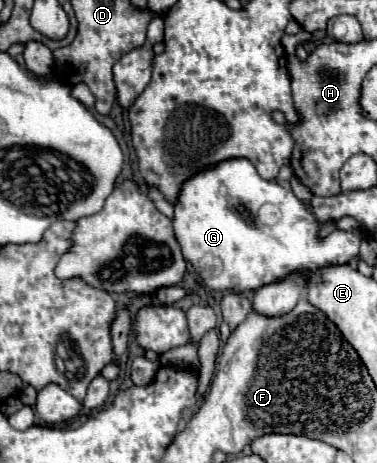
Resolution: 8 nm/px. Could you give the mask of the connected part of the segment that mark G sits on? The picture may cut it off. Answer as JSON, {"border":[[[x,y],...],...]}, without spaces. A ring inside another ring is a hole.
{"border":[[[226,159],[186,179],[174,203],[172,227],[184,259],[194,265],[196,273],[210,289],[220,291],[256,291],[294,271],[316,271],[324,265],[350,263],[358,257],[360,249],[358,233],[336,231],[318,239],[318,221],[306,205],[302,205],[290,189],[284,189],[276,181],[262,179],[248,159]]]}

